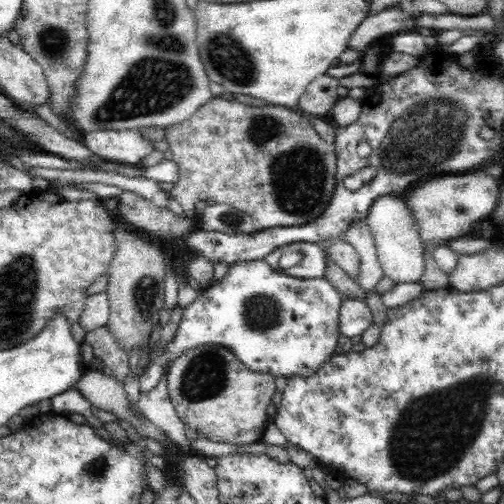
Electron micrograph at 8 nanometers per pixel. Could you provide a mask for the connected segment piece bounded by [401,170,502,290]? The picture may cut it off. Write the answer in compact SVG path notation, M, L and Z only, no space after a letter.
M474 170L471 173L430 177L402 196L401 200L410 209L418 227L425 262L425 271L420 281L426 289L445 288L449 284L448 274L438 267L434 250L431 249L444 245L451 239L470 234L475 222L487 219L499 202L501 186L501 179L496 179L484 170Z

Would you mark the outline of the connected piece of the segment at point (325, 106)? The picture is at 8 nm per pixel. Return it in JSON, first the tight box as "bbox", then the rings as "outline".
{"bbox":[299,74,340,120],"outline":[[[328,74],[318,76],[312,84],[308,84],[303,96],[299,99],[300,113],[327,120],[332,107],[340,100],[337,94],[338,87],[338,79]]]}

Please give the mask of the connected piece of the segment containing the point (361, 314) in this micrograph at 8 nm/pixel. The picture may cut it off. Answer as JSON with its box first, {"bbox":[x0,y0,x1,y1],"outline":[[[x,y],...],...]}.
{"bbox":[340,299,373,338],"outline":[[[343,299],[340,305],[340,335],[346,338],[362,336],[373,325],[372,313],[364,301]]]}

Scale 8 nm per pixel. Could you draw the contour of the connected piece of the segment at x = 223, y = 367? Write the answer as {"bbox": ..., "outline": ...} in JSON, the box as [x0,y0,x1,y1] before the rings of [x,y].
{"bbox":[167,345,275,445],"outline":[[[202,345],[187,350],[168,368],[167,393],[184,426],[212,442],[246,445],[259,442],[268,422],[266,408],[275,393],[275,378],[251,371],[222,345]]]}

